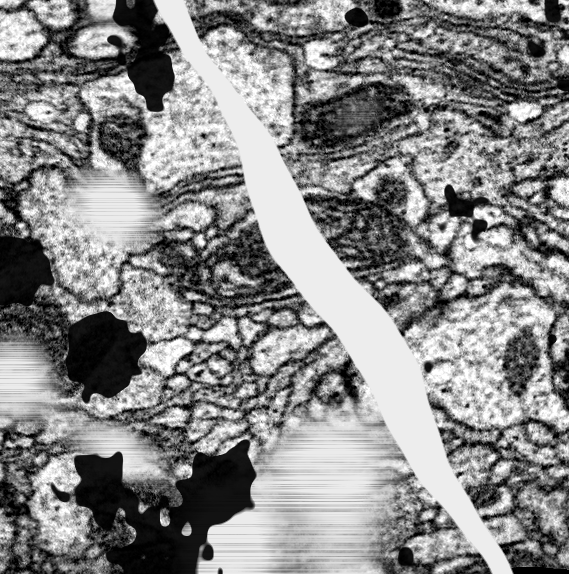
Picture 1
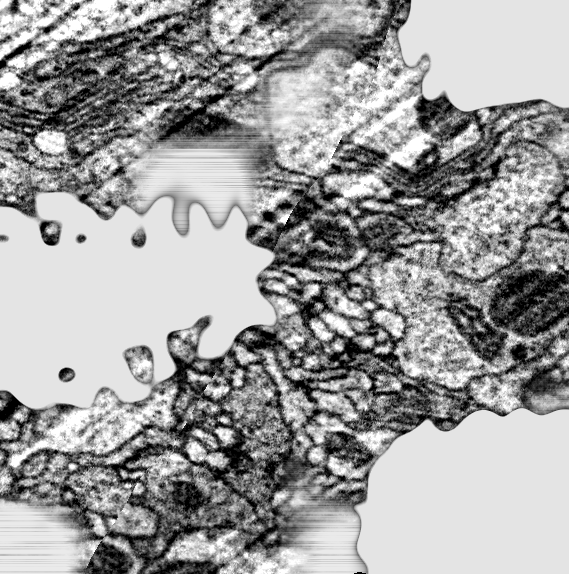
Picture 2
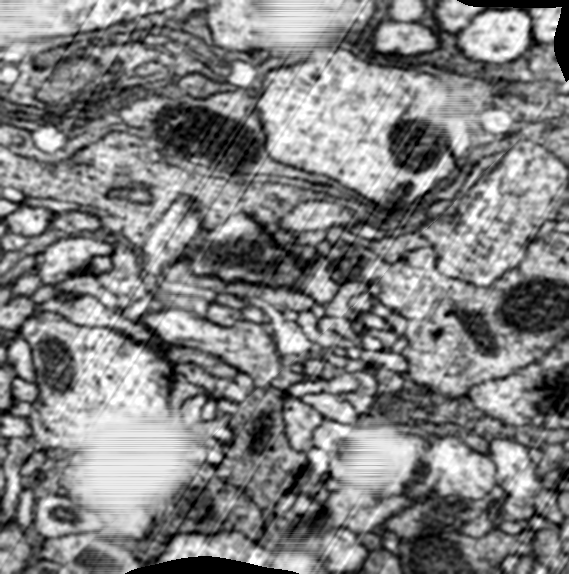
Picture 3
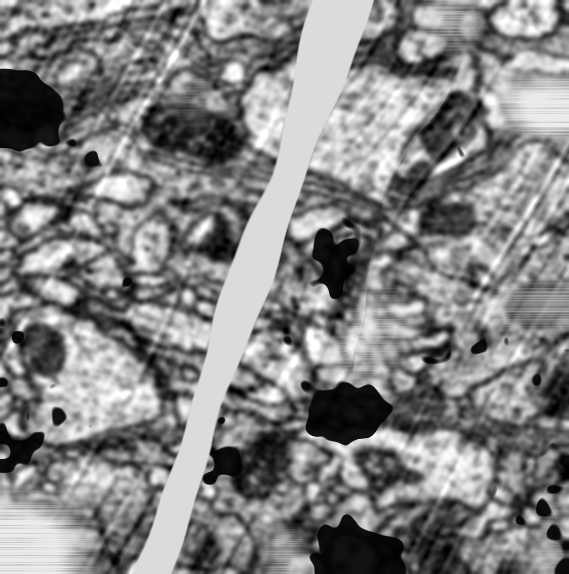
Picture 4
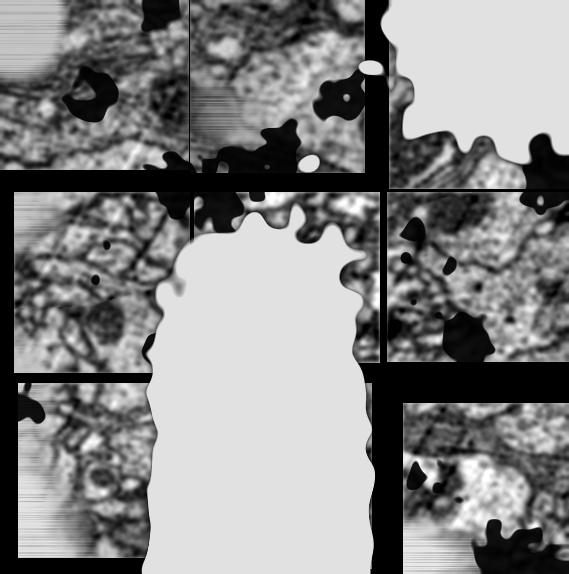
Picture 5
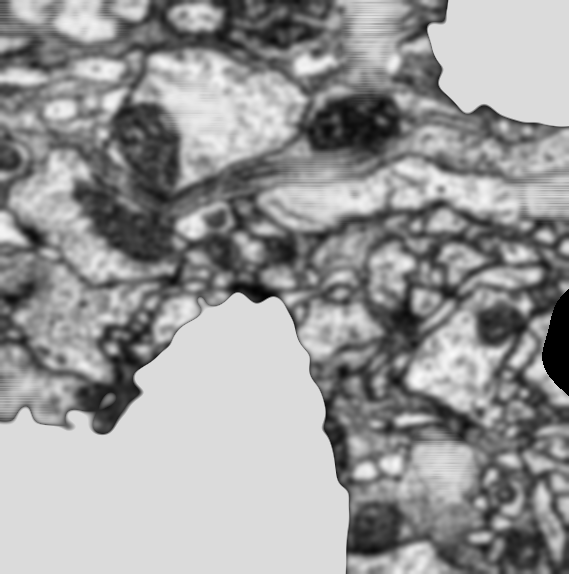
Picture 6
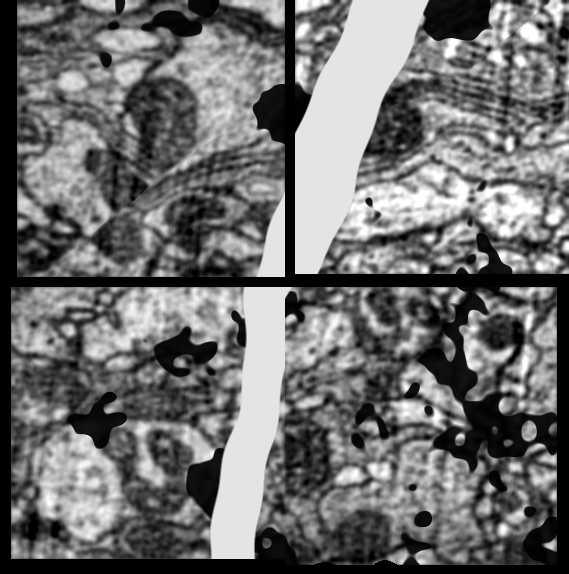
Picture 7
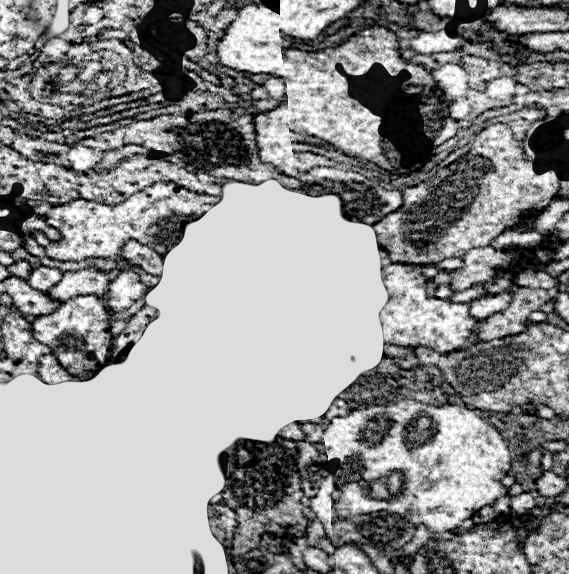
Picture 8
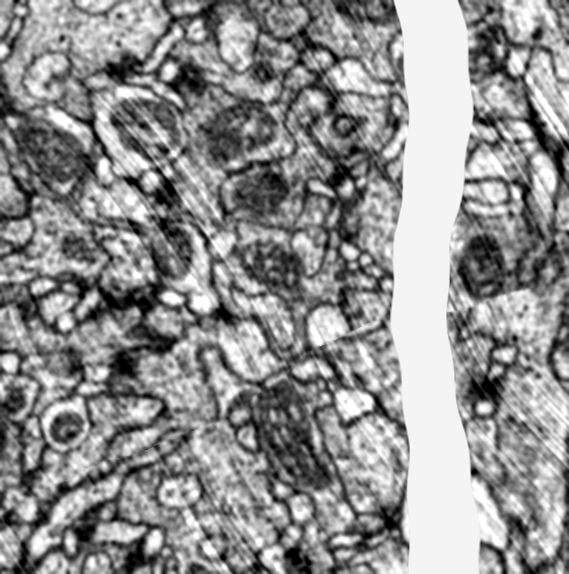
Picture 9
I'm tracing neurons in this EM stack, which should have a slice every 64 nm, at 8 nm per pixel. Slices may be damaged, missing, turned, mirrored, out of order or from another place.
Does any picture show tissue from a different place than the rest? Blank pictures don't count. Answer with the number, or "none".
9

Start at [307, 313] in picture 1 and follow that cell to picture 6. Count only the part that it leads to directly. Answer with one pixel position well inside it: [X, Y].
[339, 294]

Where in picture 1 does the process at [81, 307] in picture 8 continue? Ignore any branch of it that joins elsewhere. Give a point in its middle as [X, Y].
[486, 359]

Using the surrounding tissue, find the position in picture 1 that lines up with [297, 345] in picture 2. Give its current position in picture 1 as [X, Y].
[262, 374]

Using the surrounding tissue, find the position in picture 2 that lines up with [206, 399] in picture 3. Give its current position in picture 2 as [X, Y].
[231, 366]

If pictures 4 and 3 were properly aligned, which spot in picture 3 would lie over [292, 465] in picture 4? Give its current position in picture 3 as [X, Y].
[293, 429]

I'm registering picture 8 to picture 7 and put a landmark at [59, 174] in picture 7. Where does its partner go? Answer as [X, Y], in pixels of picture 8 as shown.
[522, 178]

